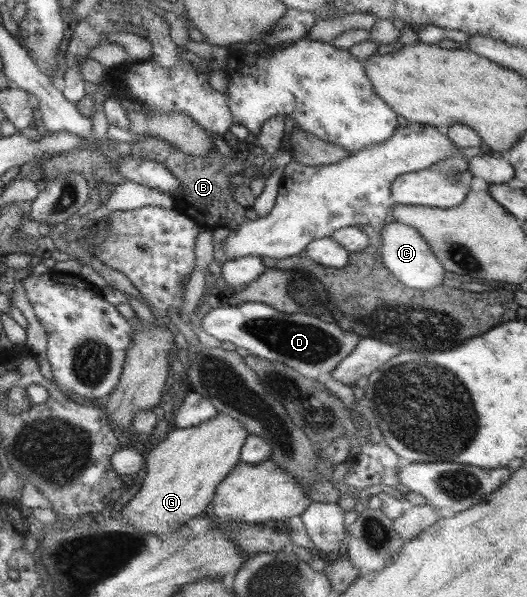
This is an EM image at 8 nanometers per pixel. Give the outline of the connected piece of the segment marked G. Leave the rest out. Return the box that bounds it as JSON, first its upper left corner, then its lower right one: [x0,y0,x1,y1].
[121,413,247,535]

